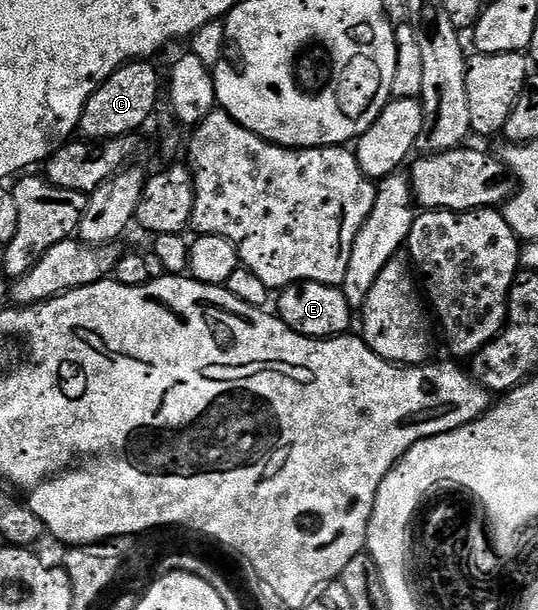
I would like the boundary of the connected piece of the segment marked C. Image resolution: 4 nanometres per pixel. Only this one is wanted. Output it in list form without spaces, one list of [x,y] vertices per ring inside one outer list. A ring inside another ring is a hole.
[[[133,61],[119,67],[88,99],[80,118],[79,134],[85,140],[117,139],[139,132],[139,127],[152,115],[156,102],[162,99],[162,77],[148,61]]]

